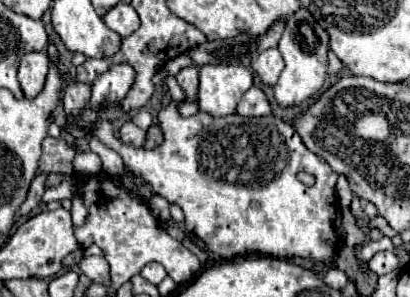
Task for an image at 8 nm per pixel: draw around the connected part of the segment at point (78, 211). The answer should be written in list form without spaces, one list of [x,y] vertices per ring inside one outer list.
[[[79,197],[71,199],[71,215],[73,215],[73,225],[81,225],[81,221],[85,221],[85,207],[81,205]]]

